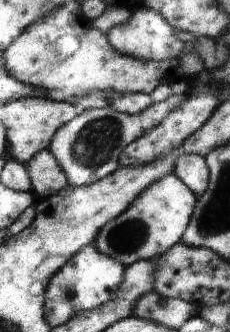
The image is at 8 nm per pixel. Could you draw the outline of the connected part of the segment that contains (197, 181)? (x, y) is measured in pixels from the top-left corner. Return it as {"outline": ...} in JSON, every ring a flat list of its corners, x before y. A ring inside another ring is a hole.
{"outline":[[182,153,175,160,175,172,200,197,211,185,211,170,206,157,196,153]]}

